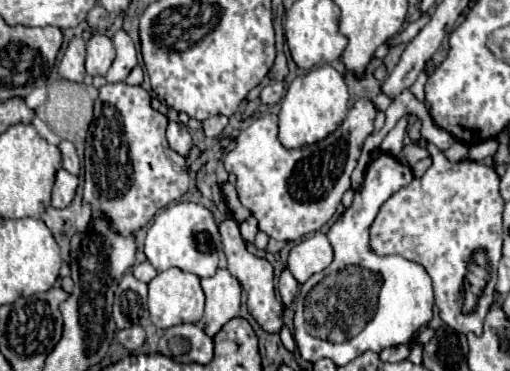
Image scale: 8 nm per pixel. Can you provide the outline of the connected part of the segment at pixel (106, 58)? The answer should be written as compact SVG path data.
M94 33L92 39L86 43L88 53L86 53L86 73L92 77L106 75L108 69L112 67L114 61L114 45L112 39L106 35Z

